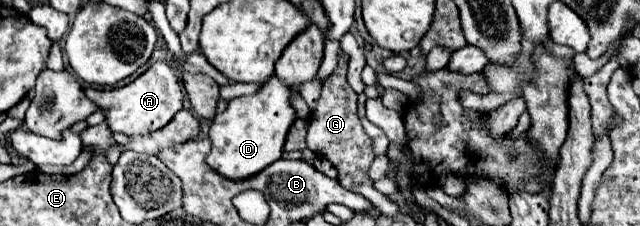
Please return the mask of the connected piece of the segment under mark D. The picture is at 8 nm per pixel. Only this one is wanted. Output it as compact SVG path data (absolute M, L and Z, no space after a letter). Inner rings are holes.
M275 74L263 82L263 86L251 96L239 96L229 102L223 114L217 114L209 138L213 142L213 150L207 158L207 164L225 174L225 178L241 180L249 178L275 160L283 156L283 144L289 128L297 118L297 110L291 104L293 94L299 94L295 86L287 86Z

